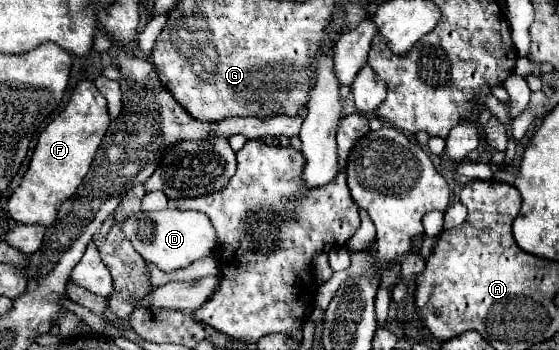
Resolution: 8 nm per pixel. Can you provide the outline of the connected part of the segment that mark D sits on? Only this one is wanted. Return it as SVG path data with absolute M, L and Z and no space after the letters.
M160 210L160 212L136 212L122 224L124 234L132 242L134 250L146 260L156 264L162 272L174 272L190 266L194 260L214 254L218 248L218 236L210 218L198 210Z

